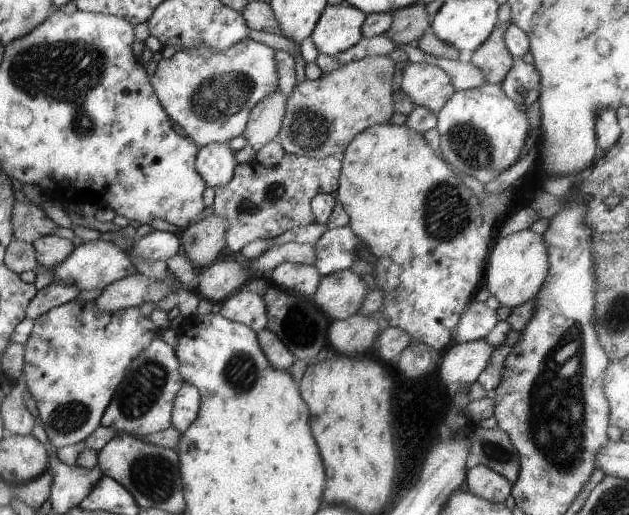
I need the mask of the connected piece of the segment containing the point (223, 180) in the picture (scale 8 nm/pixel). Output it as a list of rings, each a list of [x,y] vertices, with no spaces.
[[[209,143],[198,151],[196,169],[206,188],[229,183],[238,165],[235,154],[229,143]]]

